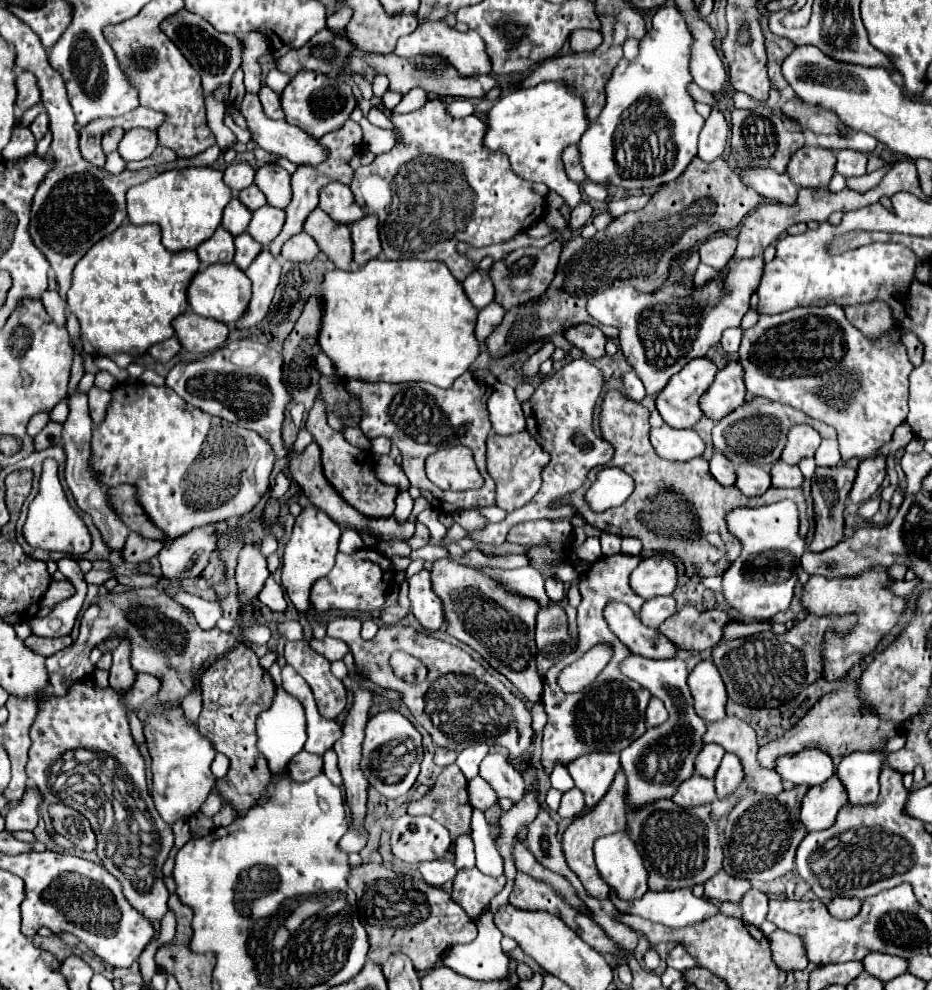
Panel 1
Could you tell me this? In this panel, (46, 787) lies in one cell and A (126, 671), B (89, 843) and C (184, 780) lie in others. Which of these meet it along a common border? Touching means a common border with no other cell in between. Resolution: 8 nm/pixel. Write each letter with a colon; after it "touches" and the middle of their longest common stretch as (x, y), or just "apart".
A: touches (127, 690)
B: touches (79, 813)
C: touches (158, 811)

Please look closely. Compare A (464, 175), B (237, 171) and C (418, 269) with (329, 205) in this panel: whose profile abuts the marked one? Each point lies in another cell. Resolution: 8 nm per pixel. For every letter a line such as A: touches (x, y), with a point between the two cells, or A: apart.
A: touches (355, 200)
B: apart
C: apart

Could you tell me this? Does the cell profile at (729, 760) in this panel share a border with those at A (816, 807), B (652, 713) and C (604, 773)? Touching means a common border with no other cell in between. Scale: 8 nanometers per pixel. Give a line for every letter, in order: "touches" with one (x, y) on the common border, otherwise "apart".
A: apart
B: apart
C: apart

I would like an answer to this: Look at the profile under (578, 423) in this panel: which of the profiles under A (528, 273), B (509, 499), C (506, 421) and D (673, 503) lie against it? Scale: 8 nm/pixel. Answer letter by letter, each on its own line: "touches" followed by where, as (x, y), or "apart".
A: apart
B: touches (541, 477)
C: touches (523, 411)
D: touches (611, 445)

